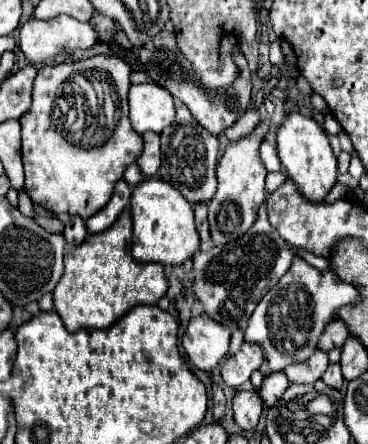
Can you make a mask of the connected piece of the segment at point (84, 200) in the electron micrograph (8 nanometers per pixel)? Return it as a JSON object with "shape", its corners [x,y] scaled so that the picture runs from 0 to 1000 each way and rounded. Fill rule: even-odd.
{"shape":[[[277,122],[207,144],[114,149],[103,158],[87,239],[65,261],[54,261],[71,428],[98,459],[158,482],[212,482],[228,495],[288,464],[310,414],[332,405],[337,383],[391,338],[391,315],[375,297],[364,297],[348,266],[348,203],[359,194],[353,167],[359,158],[332,131]],[[255,171],[304,171],[310,185],[266,185],[255,194]],[[228,198],[266,198],[266,212],[277,212],[277,243],[255,252],[245,284],[201,288],[234,225]],[[304,198],[310,216],[299,207]],[[304,230],[321,230],[321,239]],[[196,243],[207,243],[201,261],[190,257]]]}

